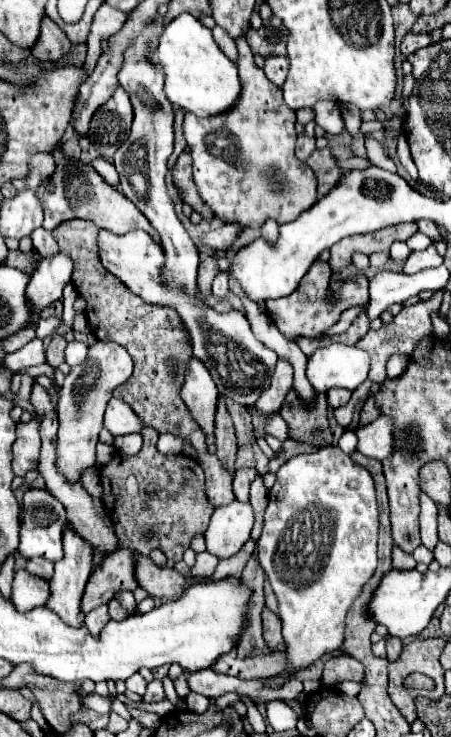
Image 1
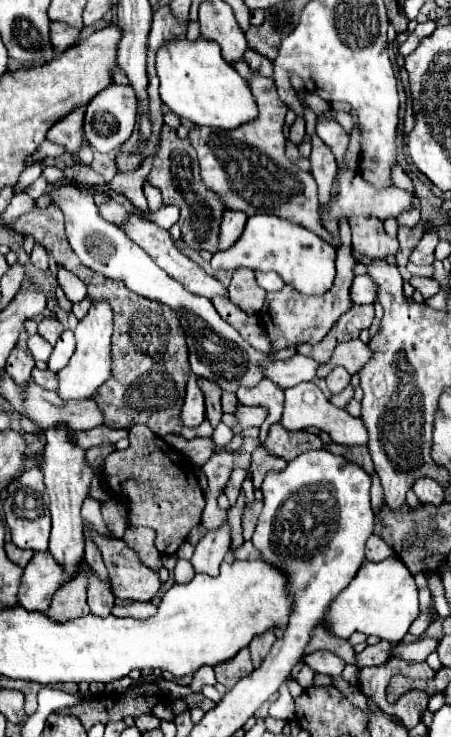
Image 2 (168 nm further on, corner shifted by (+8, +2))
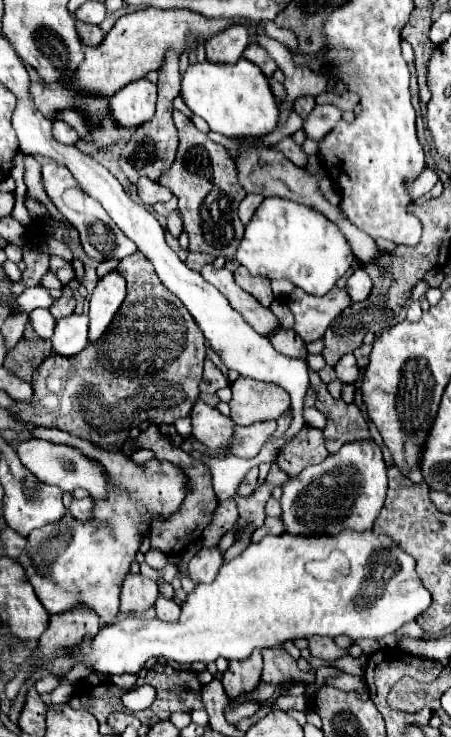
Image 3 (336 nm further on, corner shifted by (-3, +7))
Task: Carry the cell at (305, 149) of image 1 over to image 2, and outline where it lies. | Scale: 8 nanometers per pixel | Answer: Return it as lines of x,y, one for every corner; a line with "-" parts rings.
296,117
296,121
292,123
292,127
290,127
290,141
292,143
300,143
302,141
302,137
304,137
306,133
304,133
304,117

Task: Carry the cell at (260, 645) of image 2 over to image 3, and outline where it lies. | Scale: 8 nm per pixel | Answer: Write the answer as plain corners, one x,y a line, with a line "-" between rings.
283,646
263,648
263,680
269,684
283,684
283,682
315,682
313,670
301,671
297,662
289,656

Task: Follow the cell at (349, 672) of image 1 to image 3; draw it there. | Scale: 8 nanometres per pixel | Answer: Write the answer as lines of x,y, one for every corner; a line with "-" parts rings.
313,636
313,638
309,638
309,652
311,652
311,656
321,658
321,660
327,660
327,662
333,662
333,660
343,658
343,656
349,654
347,650
339,648
339,646
333,642
333,638
327,638
327,636
325,636
325,638
323,638
323,636

